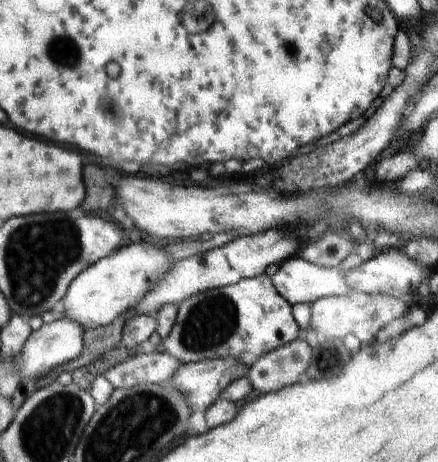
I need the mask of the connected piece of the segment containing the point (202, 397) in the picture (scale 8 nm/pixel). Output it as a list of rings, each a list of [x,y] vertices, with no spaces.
[[[233,357],[182,363],[169,381],[183,398],[190,402],[190,415],[206,413],[232,382],[246,375],[247,370]]]

